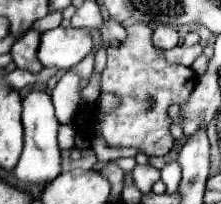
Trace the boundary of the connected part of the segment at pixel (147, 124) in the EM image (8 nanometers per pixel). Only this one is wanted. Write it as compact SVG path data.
M147 23L127 25L127 37L119 47L107 47L107 65L101 75L101 91L115 93L121 99L121 107L97 119L95 113L85 113L85 127L79 131L95 133L97 121L101 121L101 135L109 147L135 147L145 155L167 155L173 147L169 133L171 119L167 119L167 105L185 105L195 89L197 73L191 67L173 65L165 59L163 49L151 43L151 27Z

